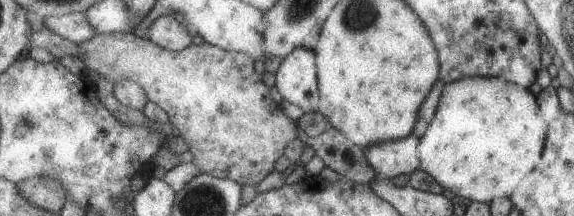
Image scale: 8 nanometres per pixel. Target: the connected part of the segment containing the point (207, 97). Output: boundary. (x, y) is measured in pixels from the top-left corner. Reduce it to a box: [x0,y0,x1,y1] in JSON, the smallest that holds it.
[77,33,305,184]

